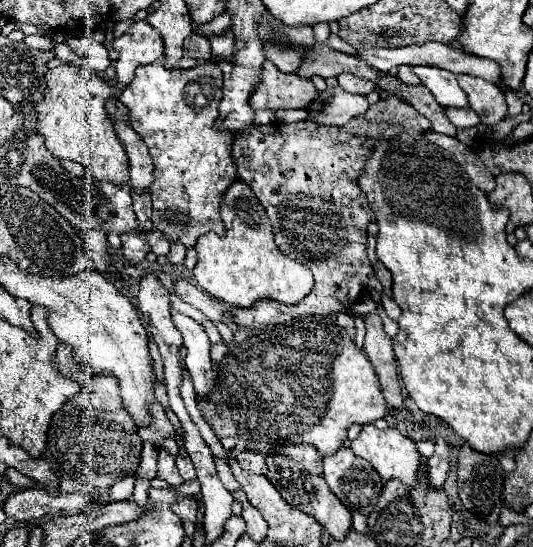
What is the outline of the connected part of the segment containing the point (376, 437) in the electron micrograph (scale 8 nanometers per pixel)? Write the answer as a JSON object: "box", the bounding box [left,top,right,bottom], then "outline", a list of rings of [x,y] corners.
{"box":[350,424,420,490],"outline":[[[366,424],[366,426],[362,426],[360,436],[352,442],[350,448],[352,448],[352,452],[356,456],[368,460],[376,468],[376,472],[380,474],[380,478],[384,482],[396,478],[396,480],[402,482],[402,486],[406,490],[410,490],[410,488],[414,488],[418,484],[416,474],[418,474],[418,468],[420,468],[420,454],[416,450],[414,442],[408,440],[406,436],[402,436],[396,428],[394,430],[376,430],[374,426]]]}

